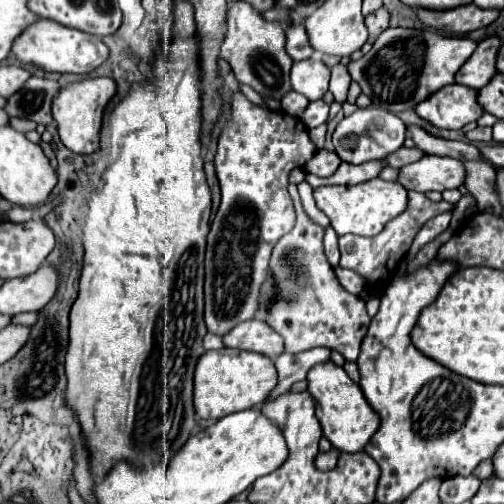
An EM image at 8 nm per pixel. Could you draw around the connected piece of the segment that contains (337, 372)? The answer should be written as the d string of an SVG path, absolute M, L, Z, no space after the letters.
M333 361L311 367L307 373L307 393L315 401L315 415L323 427L323 435L333 443L333 447L345 453L357 453L377 431L379 415L367 405L361 387L345 373L343 367L335 365Z

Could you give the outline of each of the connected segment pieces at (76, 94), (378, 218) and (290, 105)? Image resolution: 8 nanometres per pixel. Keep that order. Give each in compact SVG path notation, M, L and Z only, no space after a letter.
M111 77L83 79L59 89L59 93L53 99L53 117L57 121L61 143L67 149L71 149L73 153L83 153L83 155L99 149L99 129L101 129L103 109L113 95L115 95L115 81Z
M371 179L361 185L325 185L313 191L317 207L329 217L331 227L337 235L361 235L361 237L375 237L383 231L383 227L397 217L407 205L407 191L397 181L383 181Z
M287 91L287 95L283 95L283 99L281 99L281 109L295 117L301 117L301 113L305 111L307 105L309 105L309 99L299 95L297 91Z

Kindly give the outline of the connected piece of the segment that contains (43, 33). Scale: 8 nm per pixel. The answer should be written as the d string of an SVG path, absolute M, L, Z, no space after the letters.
M39 19L23 35L13 43L13 53L21 63L35 65L43 71L55 71L55 73L79 73L85 75L87 71L97 69L101 63L109 57L109 47L103 43L97 35L87 35L79 29L63 27L57 21L51 19Z

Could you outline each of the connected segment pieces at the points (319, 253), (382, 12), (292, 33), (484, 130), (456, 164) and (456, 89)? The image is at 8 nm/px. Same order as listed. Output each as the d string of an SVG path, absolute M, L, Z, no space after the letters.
M289 185L289 195L291 195L291 199L295 203L297 223L295 223L293 231L283 235L279 239L279 243L275 245L275 249L273 249L269 269L275 275L279 293L277 293L275 303L269 307L265 319L285 339L285 351L305 351L305 349L313 349L313 347L323 345L323 347L329 347L329 349L337 349L346 361L356 362L360 353L363 335L367 333L367 327L369 327L369 321L371 321L367 311L365 311L365 301L351 295L351 293L347 293L339 285L339 281L337 281L337 277L333 273L333 267L329 265L325 253L323 253L323 227L313 223L305 215L305 211L301 207L301 201L299 201L297 185Z
M381 7L375 13L371 13L369 17L365 17L365 25L367 25L369 35L379 37L389 27L389 13L387 13L387 9Z
M291 23L285 31L285 37L287 37L285 51L293 61L301 61L301 59L307 59L307 57L313 55L313 49L309 45L309 39L307 39L307 33L305 33L303 25Z
M475 127L473 131L467 133L469 141L477 141L477 143L489 143L491 141L491 127Z
M425 155L417 163L409 163L407 167L399 169L397 181L407 191L445 191L457 189L463 185L465 169L459 159L439 157L439 155Z
M459 83L435 91L429 99L421 101L415 111L439 129L461 129L485 113L477 101L477 91Z

